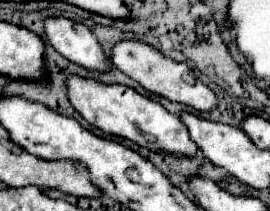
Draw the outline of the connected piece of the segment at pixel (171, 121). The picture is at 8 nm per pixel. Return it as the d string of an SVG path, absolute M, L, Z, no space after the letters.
M70 75L66 79L68 99L74 105L74 109L90 121L94 127L102 129L104 133L118 135L124 139L130 139L142 147L158 149L158 151L170 151L180 155L196 155L196 145L192 143L188 129L180 123L180 119L172 113L168 113L160 103L136 93L132 87L120 85L120 83L100 83L96 79L86 79L78 75Z

